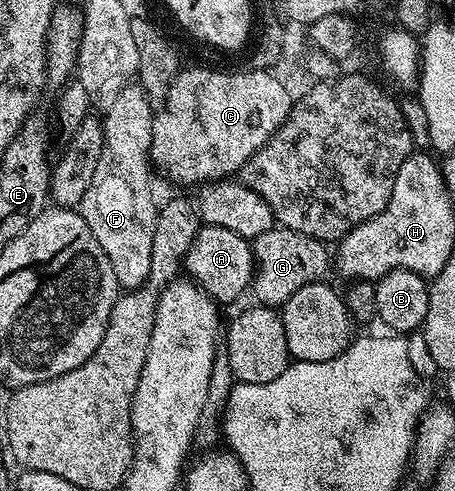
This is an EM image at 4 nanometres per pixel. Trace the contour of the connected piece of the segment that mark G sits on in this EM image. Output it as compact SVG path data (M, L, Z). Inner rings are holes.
M280 225L261 233L252 240L252 244L255 270L251 291L252 294L255 293L254 300L262 306L280 308L290 299L292 293L298 292L303 285L322 280L328 265L331 265L330 250L328 253L328 246L322 240Z

